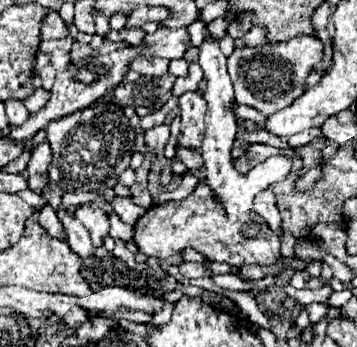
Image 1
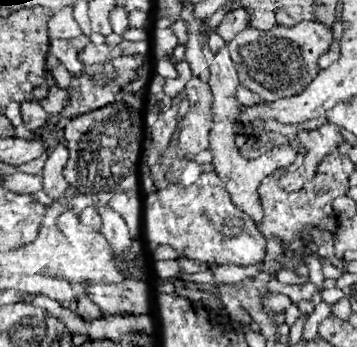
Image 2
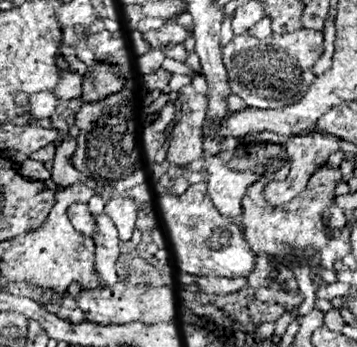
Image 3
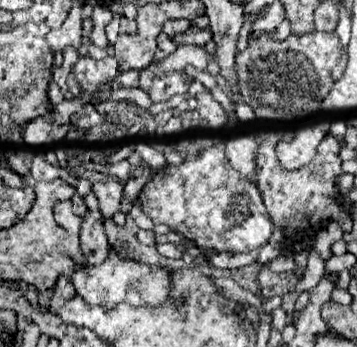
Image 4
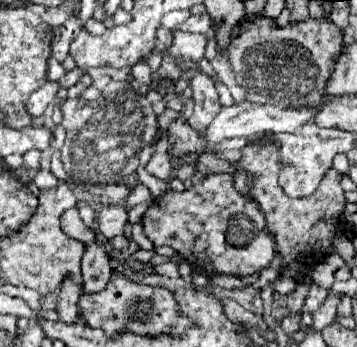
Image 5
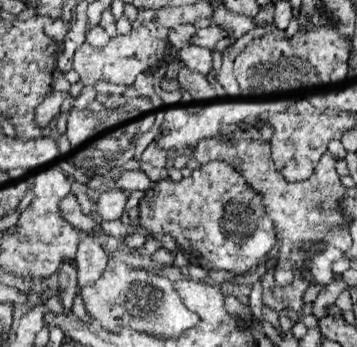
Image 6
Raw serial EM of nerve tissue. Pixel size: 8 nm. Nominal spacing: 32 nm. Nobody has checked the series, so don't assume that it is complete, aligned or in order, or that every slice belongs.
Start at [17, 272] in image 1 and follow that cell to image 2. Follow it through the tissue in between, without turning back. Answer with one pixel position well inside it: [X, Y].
[68, 250]

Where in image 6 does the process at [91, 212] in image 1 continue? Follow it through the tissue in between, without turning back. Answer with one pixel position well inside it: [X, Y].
[111, 204]

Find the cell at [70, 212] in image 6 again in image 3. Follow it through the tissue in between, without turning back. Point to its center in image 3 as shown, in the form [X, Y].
[79, 214]

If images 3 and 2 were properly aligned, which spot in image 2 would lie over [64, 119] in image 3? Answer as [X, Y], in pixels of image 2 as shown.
[55, 130]

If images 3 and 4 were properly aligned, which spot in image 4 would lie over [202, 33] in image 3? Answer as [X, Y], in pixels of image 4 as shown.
[219, 40]

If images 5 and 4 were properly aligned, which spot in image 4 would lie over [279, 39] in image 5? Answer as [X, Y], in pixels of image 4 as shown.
[283, 49]

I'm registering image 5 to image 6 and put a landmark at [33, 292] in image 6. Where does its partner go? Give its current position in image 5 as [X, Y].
[36, 303]

